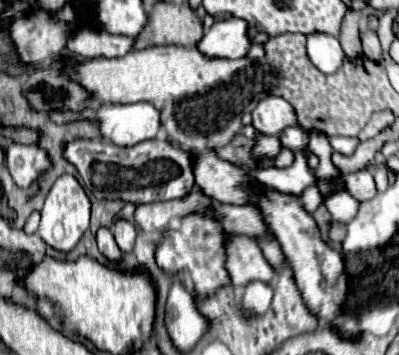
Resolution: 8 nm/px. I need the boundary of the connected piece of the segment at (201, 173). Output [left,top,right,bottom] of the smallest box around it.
[191,152,347,320]

